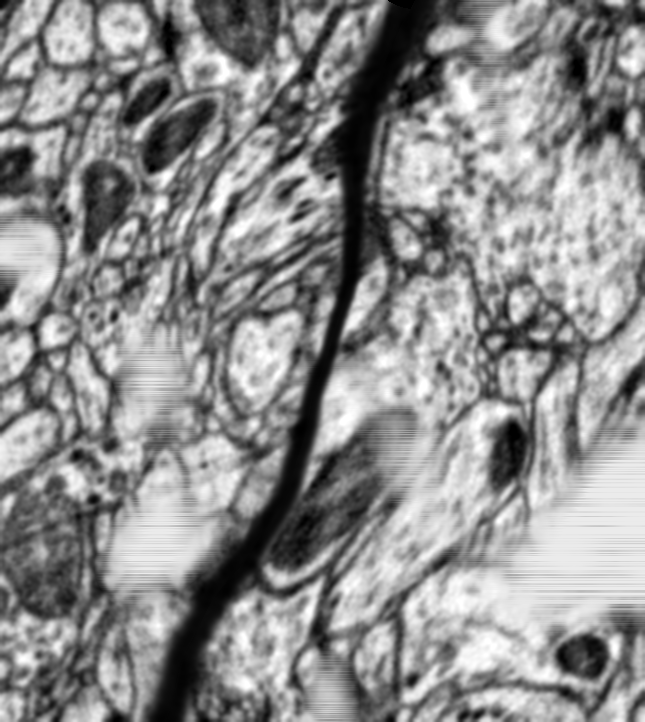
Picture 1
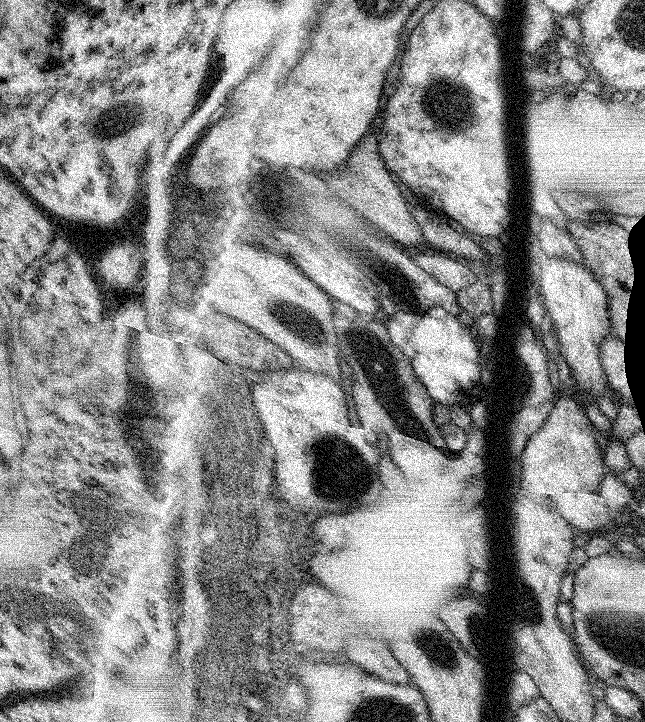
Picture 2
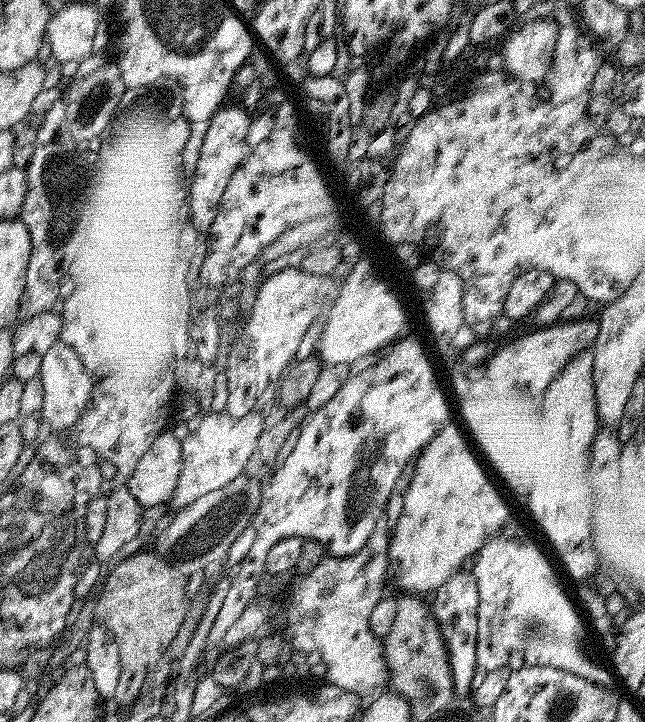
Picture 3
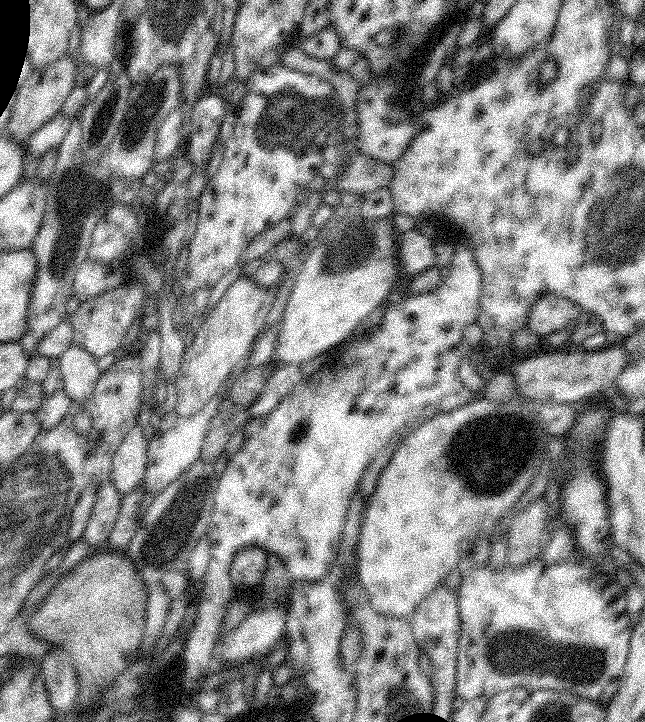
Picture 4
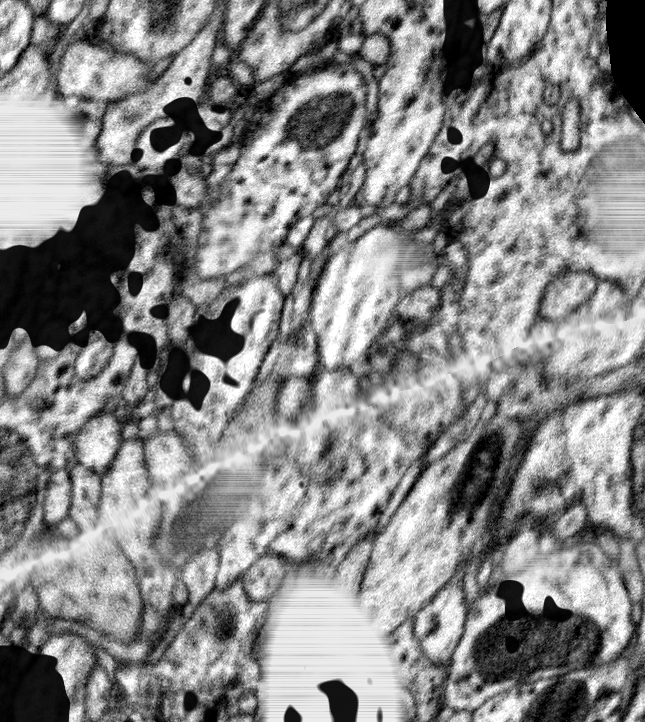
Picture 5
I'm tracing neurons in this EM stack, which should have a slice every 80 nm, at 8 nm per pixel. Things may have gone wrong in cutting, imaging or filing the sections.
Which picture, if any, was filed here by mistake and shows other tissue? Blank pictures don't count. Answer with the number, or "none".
2

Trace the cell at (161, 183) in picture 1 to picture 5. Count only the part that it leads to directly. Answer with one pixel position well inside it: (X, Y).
(178, 90)

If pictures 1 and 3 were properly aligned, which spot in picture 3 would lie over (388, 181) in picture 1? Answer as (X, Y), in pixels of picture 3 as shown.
(393, 207)

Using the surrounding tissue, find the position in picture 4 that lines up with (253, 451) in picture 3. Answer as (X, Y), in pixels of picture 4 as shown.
(200, 449)

